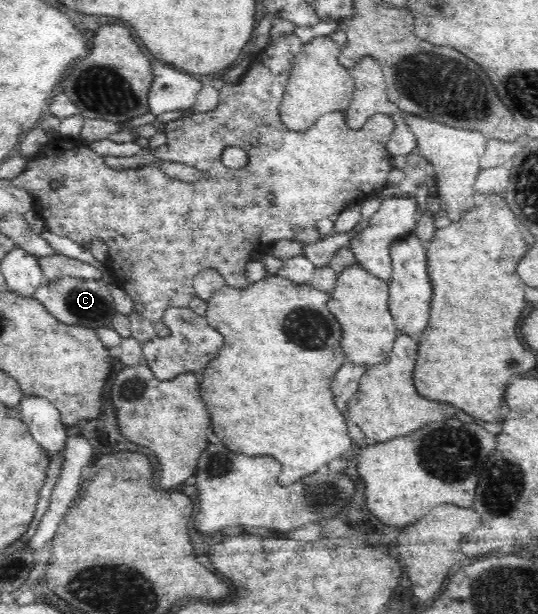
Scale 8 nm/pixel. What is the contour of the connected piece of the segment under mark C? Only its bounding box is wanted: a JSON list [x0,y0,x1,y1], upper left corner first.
[32,274,118,329]

